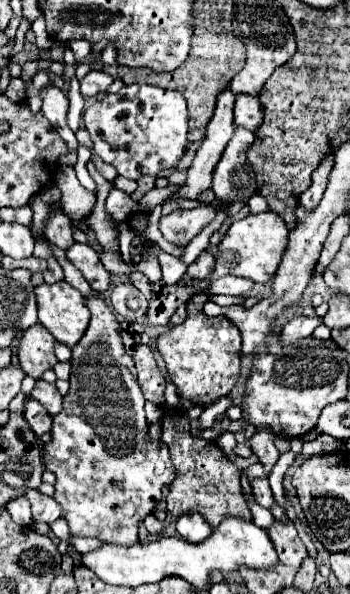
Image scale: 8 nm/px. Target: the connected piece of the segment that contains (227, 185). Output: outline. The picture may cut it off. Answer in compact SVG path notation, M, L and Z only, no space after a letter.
M237 128L227 148L223 150L221 160L213 170L213 186L211 186L217 200L237 202L243 196L251 196L257 190L255 172L247 160L247 150L253 144L253 140L255 140L253 132Z

